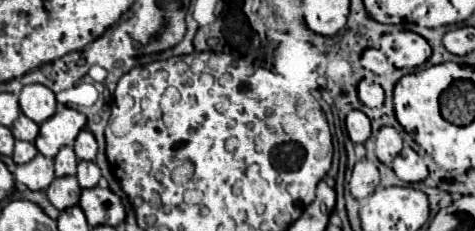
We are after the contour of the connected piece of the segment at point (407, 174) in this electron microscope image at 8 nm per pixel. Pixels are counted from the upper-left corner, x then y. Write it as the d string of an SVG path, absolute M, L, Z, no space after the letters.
M405 147L393 161L393 171L397 173L399 179L407 181L407 183L417 183L423 181L429 171L425 161L421 159L421 155L417 151L413 151L411 147Z

